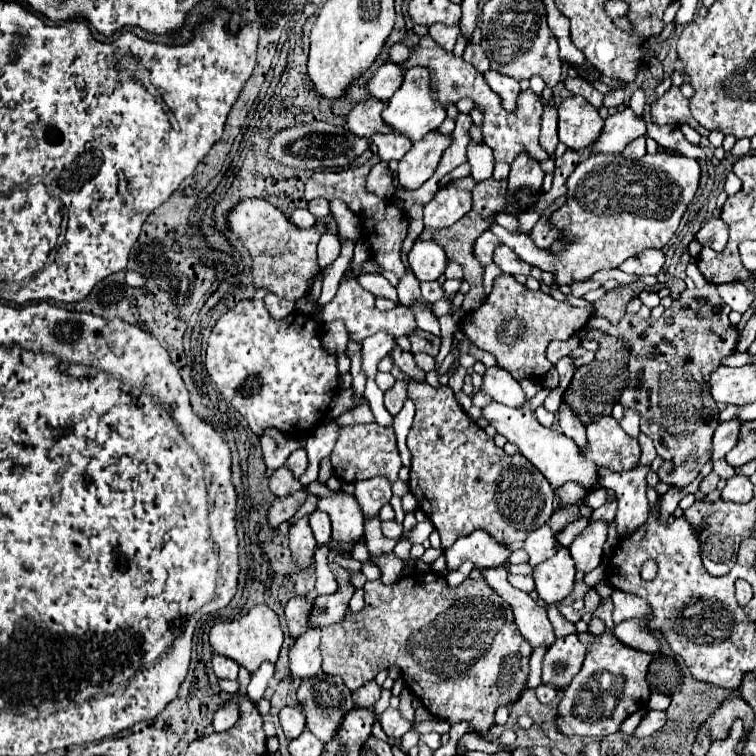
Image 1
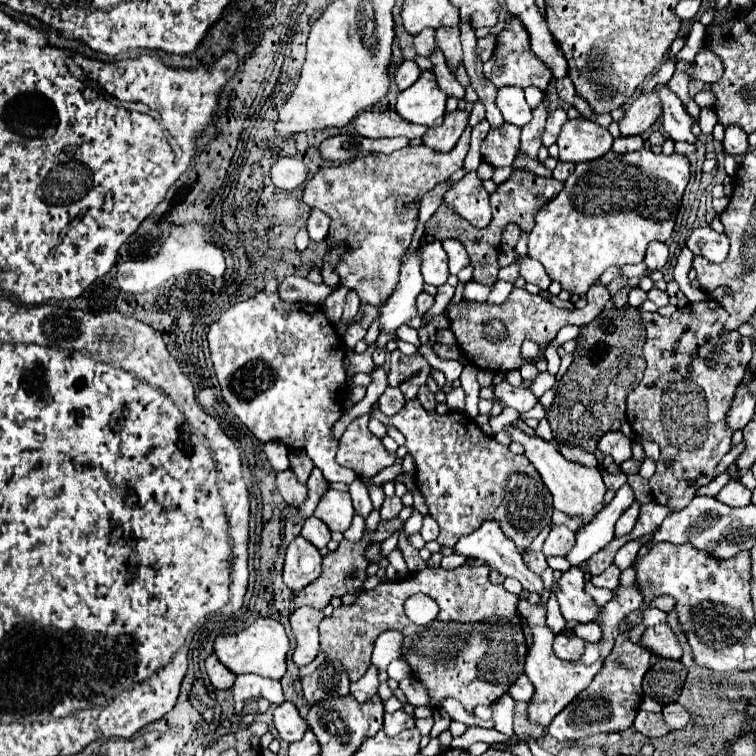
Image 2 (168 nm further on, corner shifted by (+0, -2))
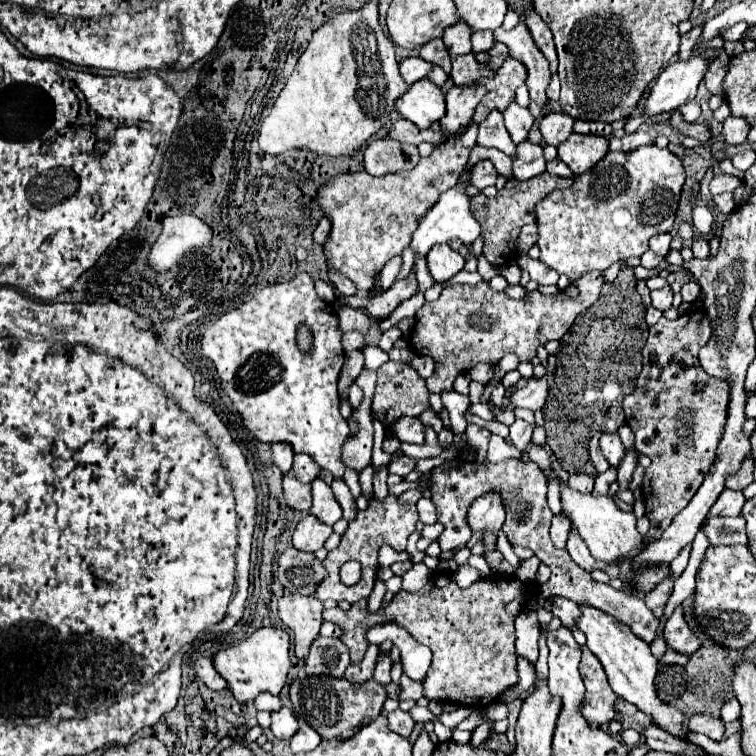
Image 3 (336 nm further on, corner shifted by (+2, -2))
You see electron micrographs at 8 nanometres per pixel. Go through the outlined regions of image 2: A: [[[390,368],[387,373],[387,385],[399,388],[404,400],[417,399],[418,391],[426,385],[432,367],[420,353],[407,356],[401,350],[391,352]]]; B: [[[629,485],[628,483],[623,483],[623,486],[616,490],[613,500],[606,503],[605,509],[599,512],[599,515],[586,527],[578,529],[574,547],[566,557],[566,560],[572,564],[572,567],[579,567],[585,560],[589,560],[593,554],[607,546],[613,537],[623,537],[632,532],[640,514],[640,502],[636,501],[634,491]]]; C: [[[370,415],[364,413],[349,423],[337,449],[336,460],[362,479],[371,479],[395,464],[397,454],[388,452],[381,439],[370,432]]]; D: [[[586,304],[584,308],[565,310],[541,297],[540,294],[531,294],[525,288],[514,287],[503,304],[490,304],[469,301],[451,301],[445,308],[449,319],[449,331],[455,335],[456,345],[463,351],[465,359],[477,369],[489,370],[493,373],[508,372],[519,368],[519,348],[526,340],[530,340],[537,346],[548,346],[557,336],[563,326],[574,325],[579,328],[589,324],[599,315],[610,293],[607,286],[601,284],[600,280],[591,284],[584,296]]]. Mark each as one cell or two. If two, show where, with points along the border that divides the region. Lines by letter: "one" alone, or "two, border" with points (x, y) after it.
A: one
B: two, border (635, 501), (614, 523), (614, 536)
C: one
D: one

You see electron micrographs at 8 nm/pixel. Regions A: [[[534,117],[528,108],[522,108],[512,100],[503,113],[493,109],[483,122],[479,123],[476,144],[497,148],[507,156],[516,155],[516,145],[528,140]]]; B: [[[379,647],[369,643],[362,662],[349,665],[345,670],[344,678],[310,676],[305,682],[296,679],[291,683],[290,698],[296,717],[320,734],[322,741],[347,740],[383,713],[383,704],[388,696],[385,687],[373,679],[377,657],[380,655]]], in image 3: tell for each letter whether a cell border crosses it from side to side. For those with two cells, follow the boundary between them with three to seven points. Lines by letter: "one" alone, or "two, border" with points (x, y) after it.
A: two, border (502, 113), (504, 127), (516, 144)
B: two, border (344, 677), (355, 684), (362, 684), (366, 680), (372, 679)

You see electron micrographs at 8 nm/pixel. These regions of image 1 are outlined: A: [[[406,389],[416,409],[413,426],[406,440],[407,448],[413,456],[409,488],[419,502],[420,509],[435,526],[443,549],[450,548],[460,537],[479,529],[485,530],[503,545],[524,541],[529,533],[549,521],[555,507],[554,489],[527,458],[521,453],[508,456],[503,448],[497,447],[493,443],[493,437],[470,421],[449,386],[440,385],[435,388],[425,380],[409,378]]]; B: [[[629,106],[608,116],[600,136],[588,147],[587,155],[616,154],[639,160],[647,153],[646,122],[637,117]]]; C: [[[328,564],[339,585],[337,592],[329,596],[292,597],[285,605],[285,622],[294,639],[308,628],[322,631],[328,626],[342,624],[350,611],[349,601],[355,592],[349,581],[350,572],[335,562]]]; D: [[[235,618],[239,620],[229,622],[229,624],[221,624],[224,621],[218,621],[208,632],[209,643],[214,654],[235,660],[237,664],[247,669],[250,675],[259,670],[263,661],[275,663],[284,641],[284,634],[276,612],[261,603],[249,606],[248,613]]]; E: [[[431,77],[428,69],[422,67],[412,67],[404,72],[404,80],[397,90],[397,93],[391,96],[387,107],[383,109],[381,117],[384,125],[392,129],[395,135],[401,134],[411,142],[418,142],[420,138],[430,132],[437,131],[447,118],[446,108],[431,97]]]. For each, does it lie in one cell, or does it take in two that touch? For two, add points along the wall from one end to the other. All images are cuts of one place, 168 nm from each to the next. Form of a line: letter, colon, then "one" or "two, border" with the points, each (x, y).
A: one
B: two, border (645, 136), (639, 135), (635, 137), (622, 150), (622, 154)
C: two, border (313, 596), (307, 615), (308, 627)
D: one
E: one

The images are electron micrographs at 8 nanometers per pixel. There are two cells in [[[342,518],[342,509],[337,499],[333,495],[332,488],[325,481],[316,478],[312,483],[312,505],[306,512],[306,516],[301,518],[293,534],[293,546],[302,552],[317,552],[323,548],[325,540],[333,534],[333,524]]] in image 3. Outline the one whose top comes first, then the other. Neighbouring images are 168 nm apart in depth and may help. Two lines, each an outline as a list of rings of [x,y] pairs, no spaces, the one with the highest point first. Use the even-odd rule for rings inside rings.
[[[319,478],[313,480],[312,505],[307,512],[332,527],[342,518],[342,509],[333,495],[332,488]]]
[[[306,512],[301,518],[293,534],[293,546],[302,552],[317,552],[323,548],[325,540],[333,534],[332,526],[327,526],[321,520]]]

